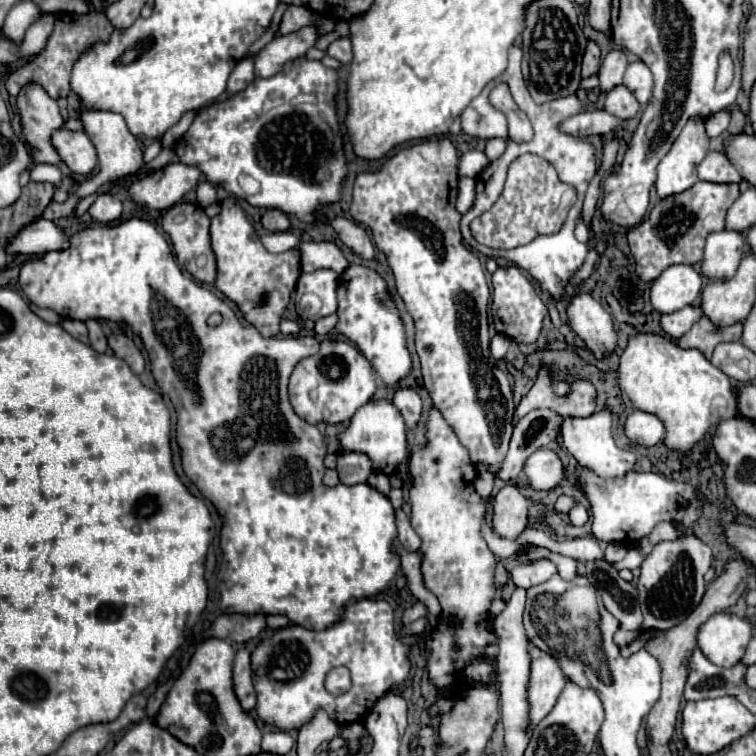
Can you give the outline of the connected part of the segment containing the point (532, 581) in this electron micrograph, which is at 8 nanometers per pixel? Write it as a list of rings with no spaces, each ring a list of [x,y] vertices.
[[[540,559],[540,561],[516,565],[516,567],[510,571],[510,581],[512,581],[516,587],[528,589],[528,587],[532,587],[532,585],[538,585],[538,583],[548,581],[554,573],[556,573],[556,565],[554,565],[552,561]]]

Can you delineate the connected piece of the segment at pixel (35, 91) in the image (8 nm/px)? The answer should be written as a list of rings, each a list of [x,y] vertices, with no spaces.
[[[28,85],[18,97],[18,113],[24,139],[32,147],[34,165],[52,163],[64,177],[72,177],[72,171],[62,163],[50,139],[56,129],[64,127],[64,117],[60,115],[58,103],[48,97],[42,87]]]

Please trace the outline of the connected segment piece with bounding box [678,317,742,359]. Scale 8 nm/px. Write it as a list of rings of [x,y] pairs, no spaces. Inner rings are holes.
[[[702,317],[692,325],[692,329],[688,333],[684,333],[678,339],[678,345],[682,349],[698,349],[698,351],[704,353],[706,359],[710,359],[712,351],[718,343],[722,343],[722,341],[740,341],[740,335],[742,335],[742,323],[720,329],[720,327],[712,325],[710,319]]]

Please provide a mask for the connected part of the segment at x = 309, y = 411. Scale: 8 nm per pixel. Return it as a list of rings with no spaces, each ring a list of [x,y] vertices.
[[[330,339],[322,341],[320,351],[308,359],[302,359],[290,377],[290,403],[296,411],[296,415],[300,415],[304,421],[308,421],[312,425],[316,425],[320,421],[342,423],[342,421],[352,419],[356,409],[372,399],[374,391],[376,391],[376,377],[374,377],[372,365],[368,363],[368,359],[364,359],[364,355],[354,345],[350,345],[346,341],[330,341]]]

